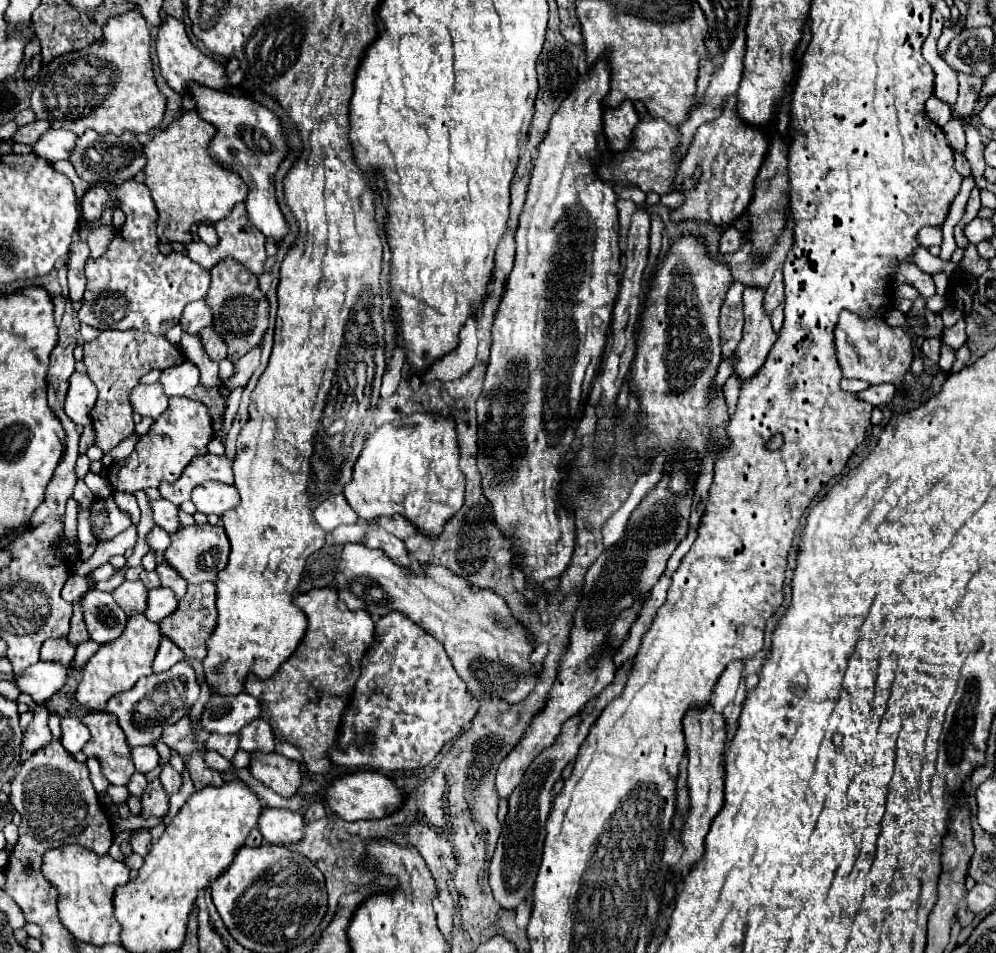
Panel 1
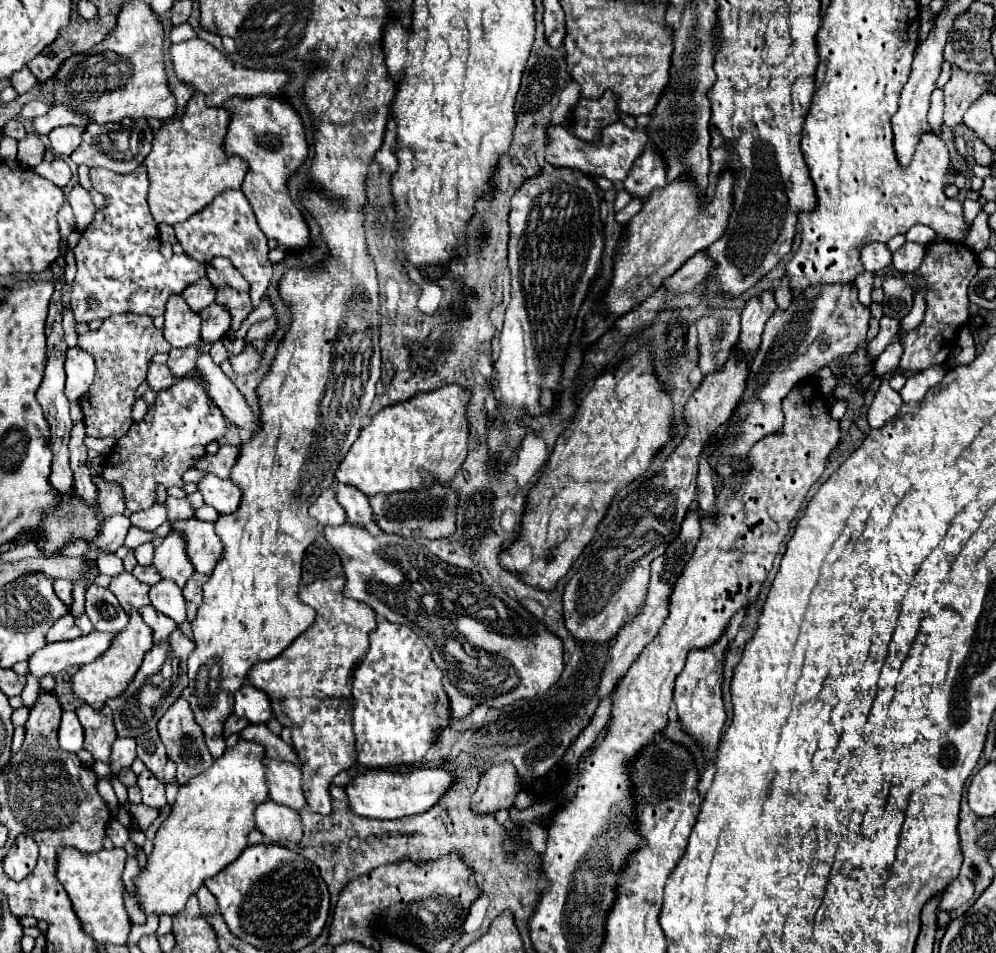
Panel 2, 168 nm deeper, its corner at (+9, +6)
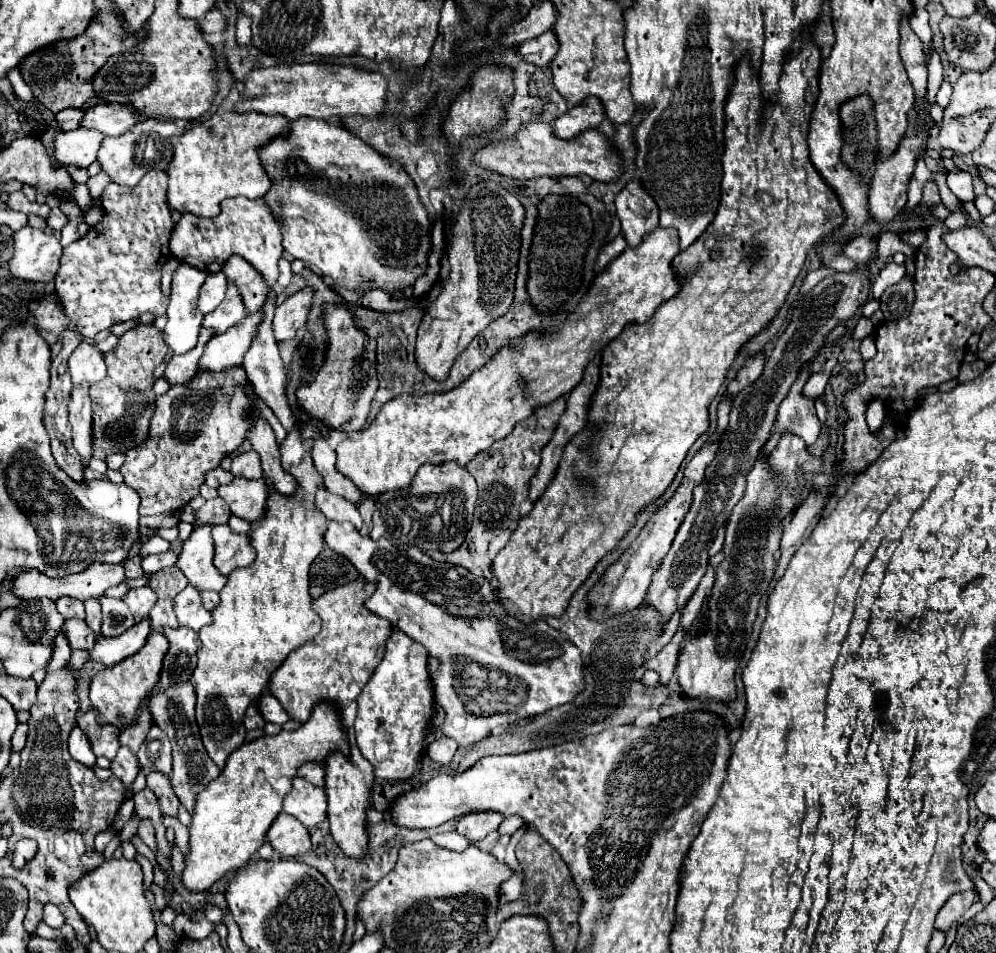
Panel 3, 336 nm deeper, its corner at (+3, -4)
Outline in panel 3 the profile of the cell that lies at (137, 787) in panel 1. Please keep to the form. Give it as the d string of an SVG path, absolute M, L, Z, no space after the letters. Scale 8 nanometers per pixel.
M149 820L141 822L139 824L139 832L137 836L151 848L151 850L157 850L157 840L155 840L155 830L153 830L153 824Z

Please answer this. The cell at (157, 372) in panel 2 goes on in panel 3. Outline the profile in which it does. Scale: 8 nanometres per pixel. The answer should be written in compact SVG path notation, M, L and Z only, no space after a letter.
M201 326L199 342L197 342L195 350L189 350L187 354L171 356L169 366L165 370L165 376L167 376L169 384L185 384L185 382L189 382L195 376L195 372L199 370L199 358L203 356L203 346L207 346L209 338L213 338L213 336L215 334L211 334L211 330Z

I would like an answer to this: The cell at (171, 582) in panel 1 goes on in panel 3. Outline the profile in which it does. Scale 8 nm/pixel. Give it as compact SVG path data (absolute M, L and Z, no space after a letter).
M199 526L193 530L189 540L183 544L177 566L189 578L189 584L197 586L199 590L221 592L221 588L227 584L227 577L219 574L219 570L213 566L215 546L211 542L211 528L213 526Z

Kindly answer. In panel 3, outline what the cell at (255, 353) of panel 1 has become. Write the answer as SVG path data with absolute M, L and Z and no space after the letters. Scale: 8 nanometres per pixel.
M301 288L297 294L289 296L285 302L275 306L275 316L273 316L273 332L277 340L287 340L295 338L297 330L305 326L311 304L313 304L313 288Z

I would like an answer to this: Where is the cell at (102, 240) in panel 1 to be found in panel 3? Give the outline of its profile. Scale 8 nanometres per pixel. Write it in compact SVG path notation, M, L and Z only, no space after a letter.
M99 172L97 176L91 176L89 182L87 182L87 186L89 186L89 190L91 190L91 196L93 196L93 198L99 198L99 196L103 194L103 190L105 190L105 186L107 186L109 182L113 182L113 180L109 178L109 174Z

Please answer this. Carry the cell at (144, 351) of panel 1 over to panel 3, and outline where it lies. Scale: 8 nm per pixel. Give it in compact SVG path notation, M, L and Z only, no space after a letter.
M139 324L127 330L113 352L105 354L107 376L101 382L91 384L93 400L93 458L107 460L111 454L125 454L127 450L143 444L149 434L149 420L155 410L153 370L165 360L169 348L163 340L163 332L153 324Z

